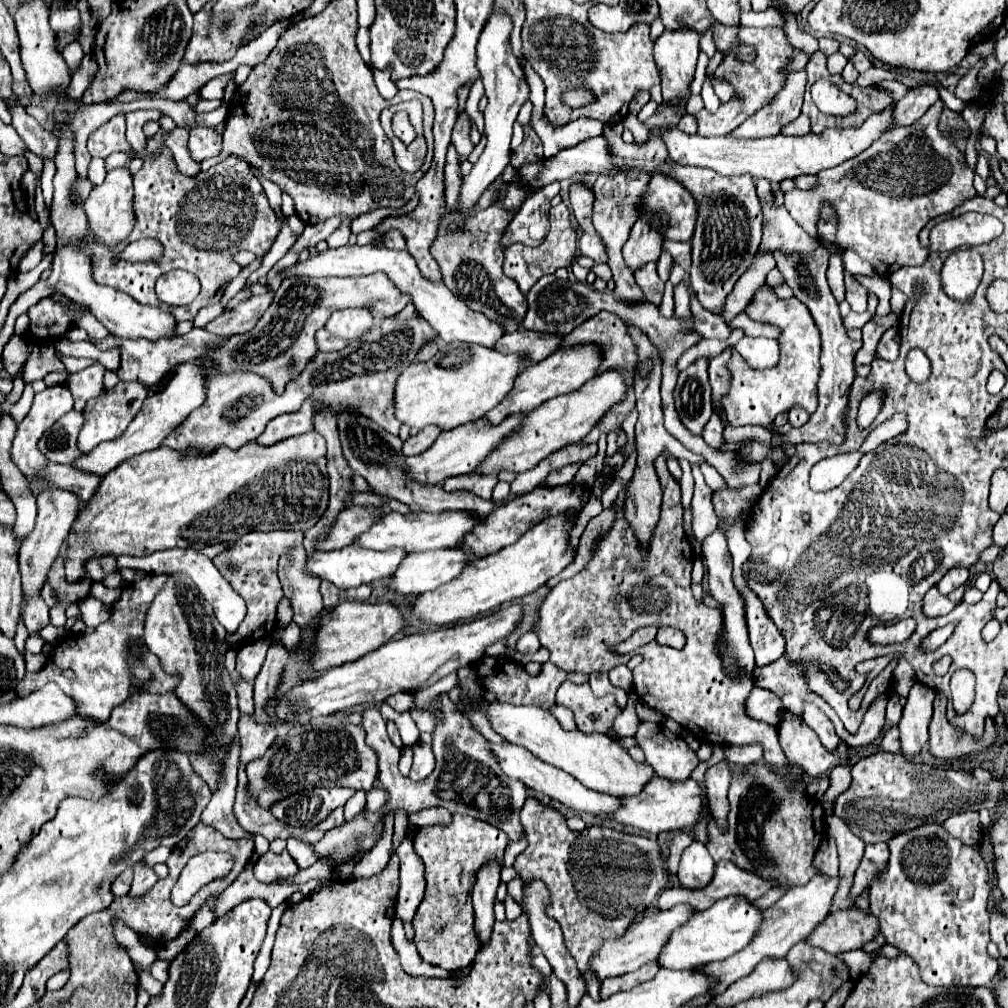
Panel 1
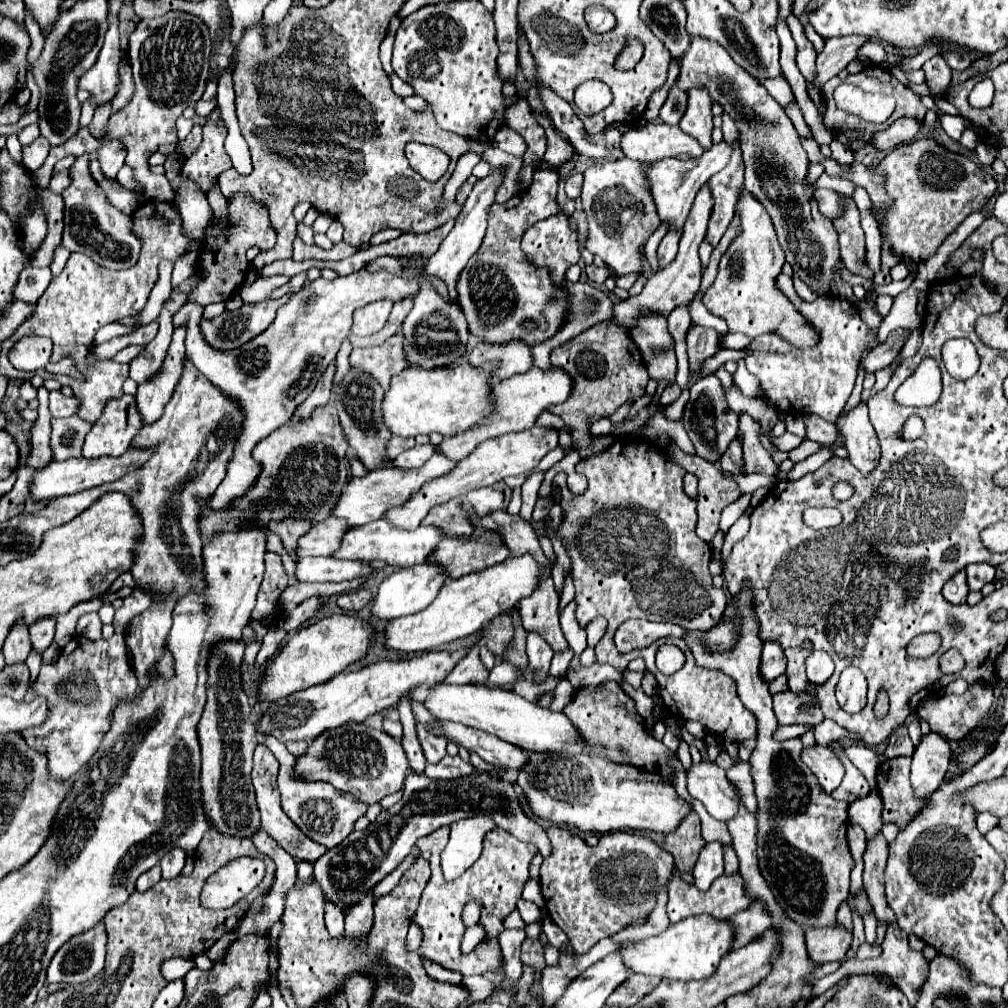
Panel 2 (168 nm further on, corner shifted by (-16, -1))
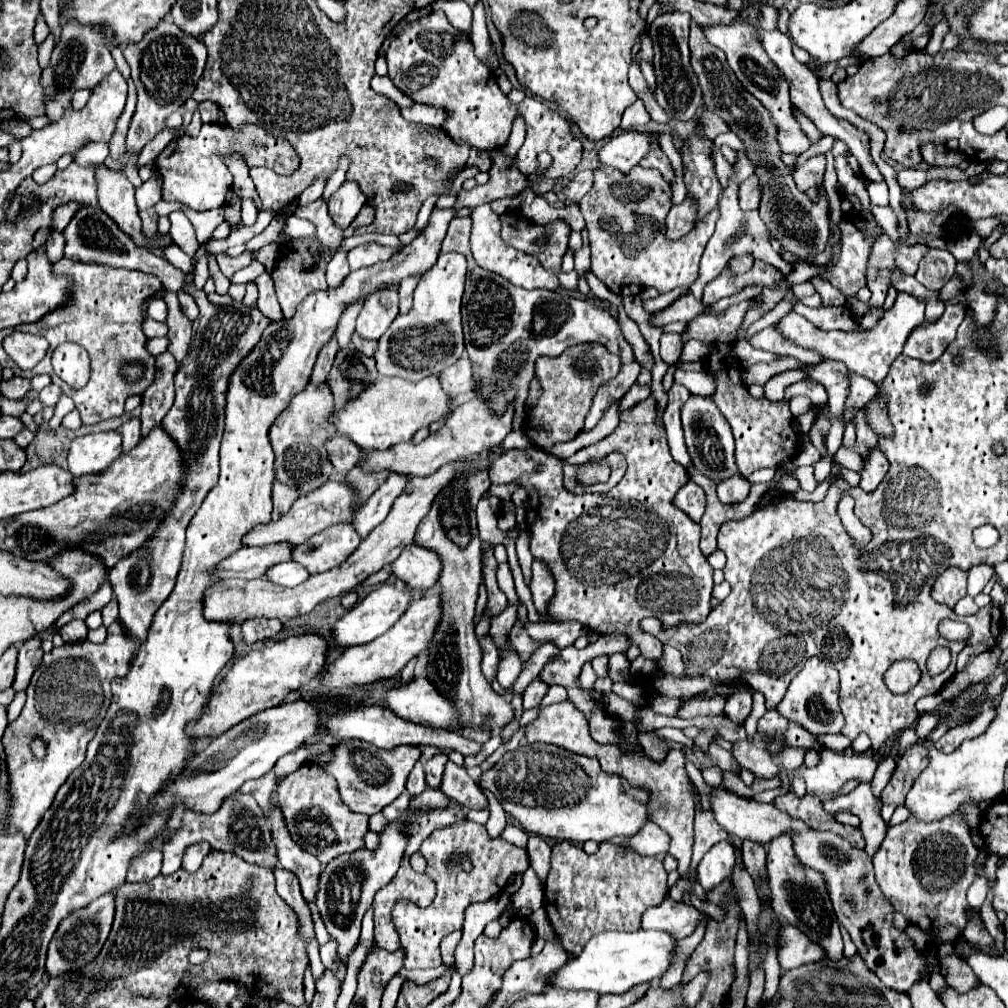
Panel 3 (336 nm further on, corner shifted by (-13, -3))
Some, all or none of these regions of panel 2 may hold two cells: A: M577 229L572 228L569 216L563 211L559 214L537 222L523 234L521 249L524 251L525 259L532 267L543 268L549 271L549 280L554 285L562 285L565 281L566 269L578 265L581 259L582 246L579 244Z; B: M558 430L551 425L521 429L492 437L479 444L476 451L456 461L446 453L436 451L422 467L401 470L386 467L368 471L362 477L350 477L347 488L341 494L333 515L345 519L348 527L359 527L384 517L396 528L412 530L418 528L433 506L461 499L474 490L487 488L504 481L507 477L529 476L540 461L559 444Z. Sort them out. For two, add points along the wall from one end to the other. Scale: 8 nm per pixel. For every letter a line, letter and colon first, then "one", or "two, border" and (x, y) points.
A: one
B: two, border (459, 461), (454, 469), (428, 481), (405, 503), (392, 507), (382, 516)

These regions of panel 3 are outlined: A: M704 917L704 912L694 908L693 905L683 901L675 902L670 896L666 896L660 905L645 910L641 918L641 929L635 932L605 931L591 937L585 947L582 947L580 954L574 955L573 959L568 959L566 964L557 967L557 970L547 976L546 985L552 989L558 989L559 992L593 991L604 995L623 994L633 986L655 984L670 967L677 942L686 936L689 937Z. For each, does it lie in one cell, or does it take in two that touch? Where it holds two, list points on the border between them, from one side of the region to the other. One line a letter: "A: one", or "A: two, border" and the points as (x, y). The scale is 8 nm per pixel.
A: two, border (641, 929), (665, 931), (676, 943)

